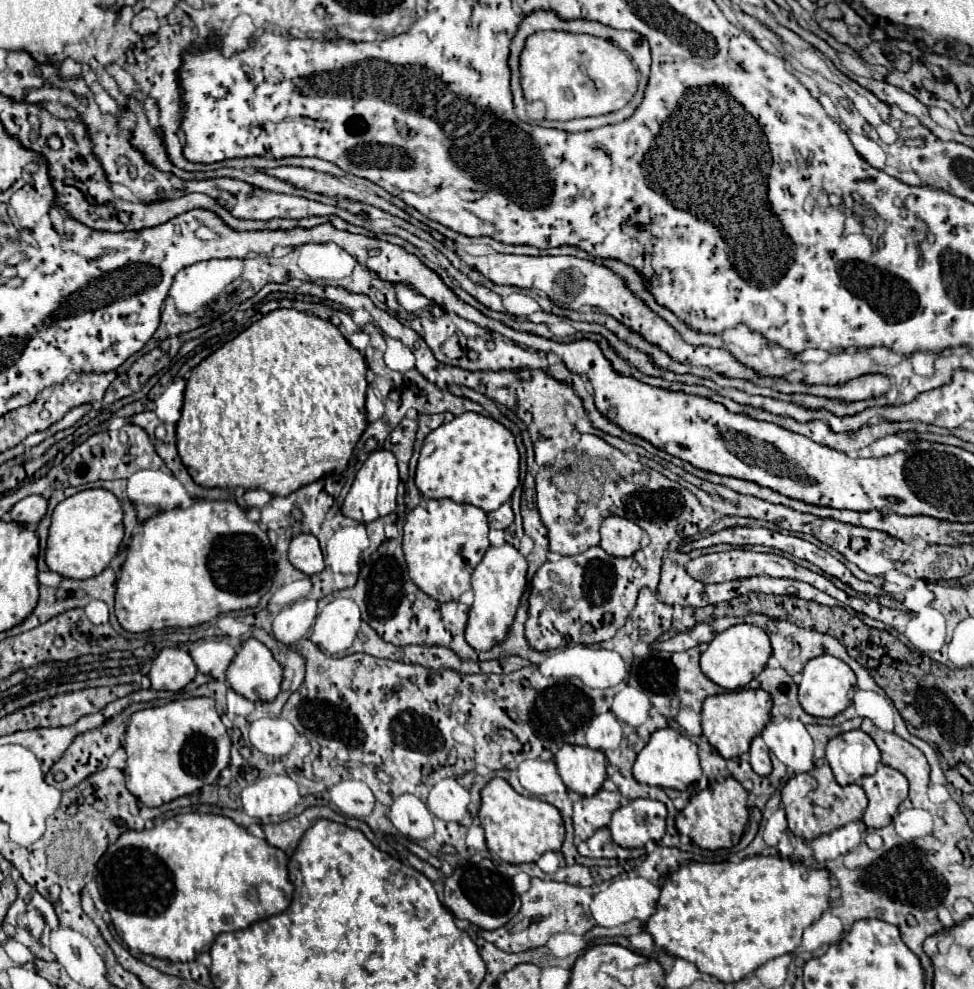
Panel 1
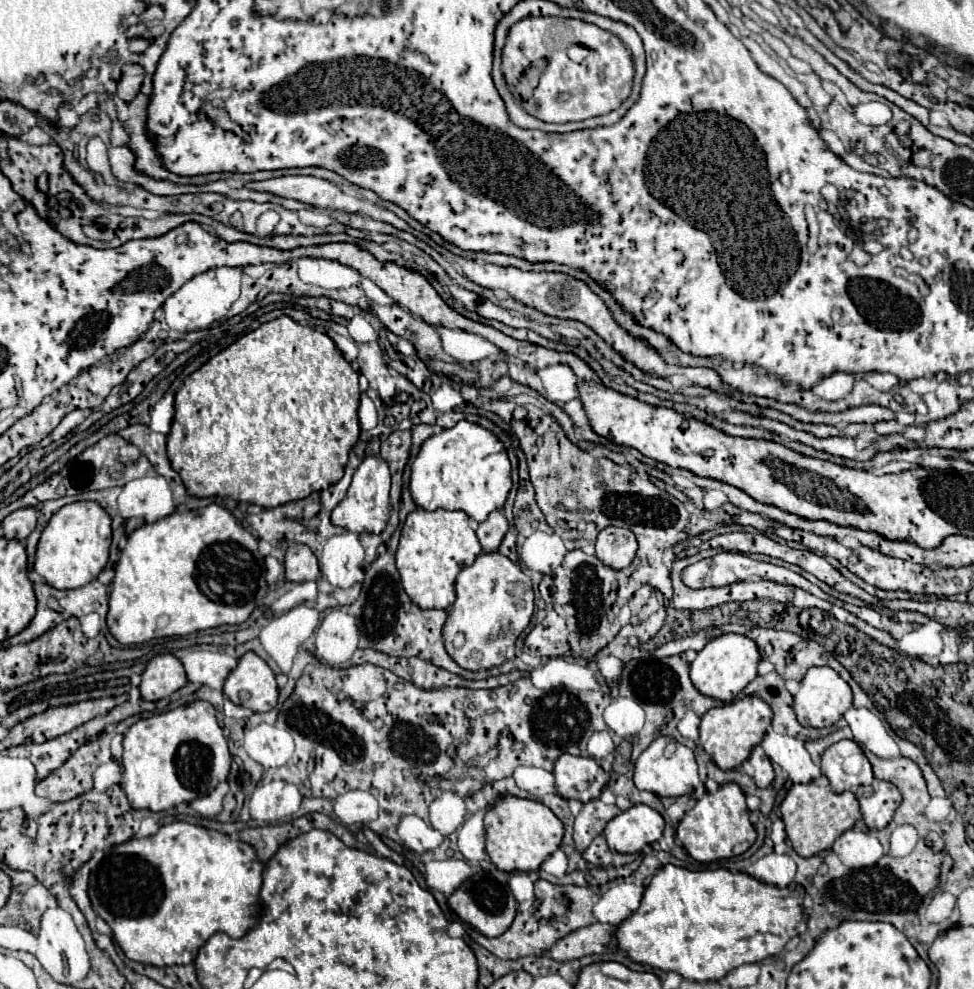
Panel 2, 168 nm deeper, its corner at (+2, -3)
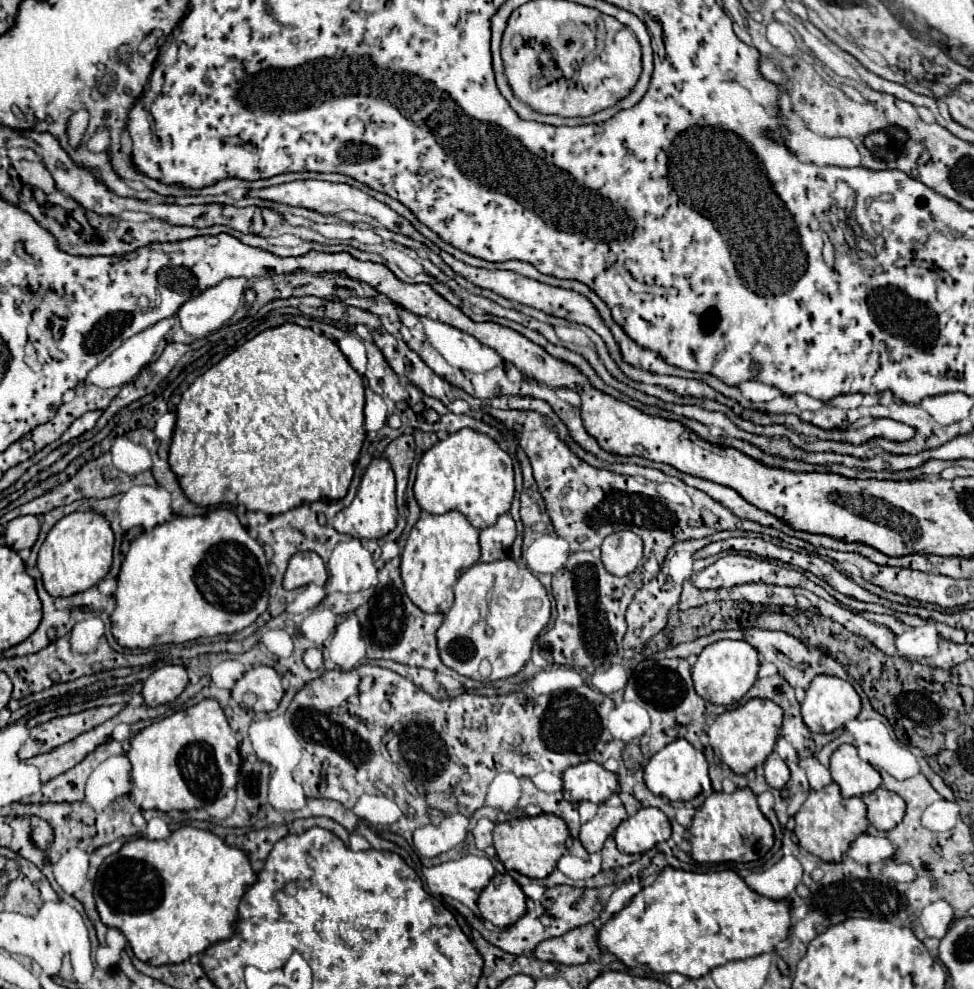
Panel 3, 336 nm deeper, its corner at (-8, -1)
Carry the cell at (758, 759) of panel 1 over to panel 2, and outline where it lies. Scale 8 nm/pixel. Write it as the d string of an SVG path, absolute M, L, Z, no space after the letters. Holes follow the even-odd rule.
M756 746L752 750L752 756L748 760L754 768L754 780L756 780L756 786L758 788L768 788L774 780L774 770L772 770L772 762L770 758L764 754L762 746Z

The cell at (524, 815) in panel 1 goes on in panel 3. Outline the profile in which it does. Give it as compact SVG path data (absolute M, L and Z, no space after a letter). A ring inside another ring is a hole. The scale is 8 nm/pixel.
M542 812L538 816L524 816L496 824L492 834L494 834L496 854L506 870L516 870L530 878L544 878L556 868L558 858L566 852L568 824L556 814Z

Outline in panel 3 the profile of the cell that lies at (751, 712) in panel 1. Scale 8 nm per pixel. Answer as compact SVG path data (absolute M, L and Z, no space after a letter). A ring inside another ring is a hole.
M748 700L742 706L736 706L734 710L728 710L720 714L714 724L708 728L710 746L714 754L736 774L746 774L748 770L760 766L768 754L774 750L778 730L782 724L782 708L774 704L772 700Z

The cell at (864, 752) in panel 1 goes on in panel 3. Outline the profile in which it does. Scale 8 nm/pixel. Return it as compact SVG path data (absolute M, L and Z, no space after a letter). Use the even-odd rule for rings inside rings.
M842 744L830 758L832 780L838 782L842 796L862 796L876 790L882 784L882 778L872 764L860 760L858 750L852 744Z

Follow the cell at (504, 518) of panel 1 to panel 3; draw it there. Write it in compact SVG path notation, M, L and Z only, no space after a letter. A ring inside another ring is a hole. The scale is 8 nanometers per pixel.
M502 514L496 524L480 530L482 562L494 562L510 556L510 546L516 538L516 524L510 514Z

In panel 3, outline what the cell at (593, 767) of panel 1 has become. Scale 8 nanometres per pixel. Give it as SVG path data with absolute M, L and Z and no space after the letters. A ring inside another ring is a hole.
M592 760L568 768L562 774L562 780L564 794L570 802L588 800L594 804L602 804L618 788L618 776Z

